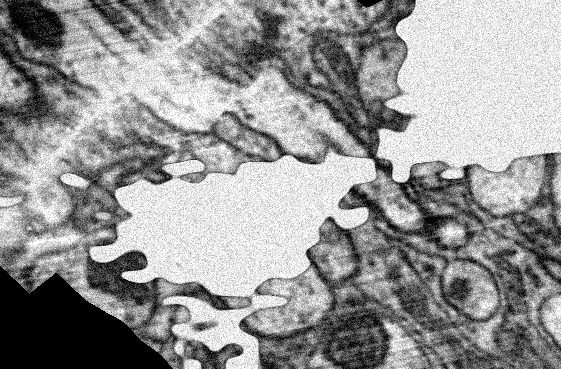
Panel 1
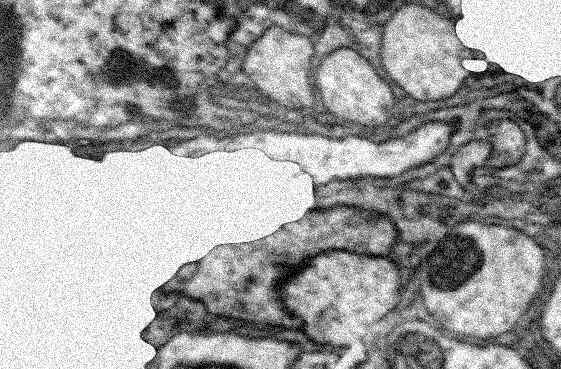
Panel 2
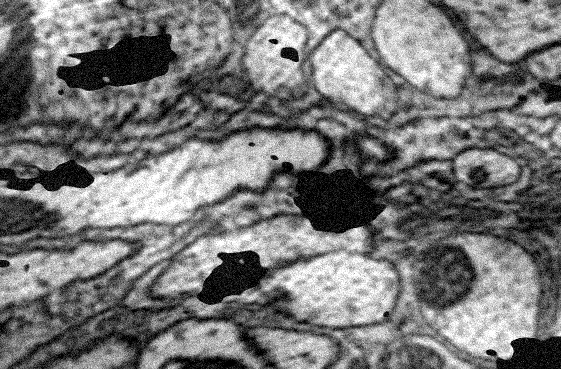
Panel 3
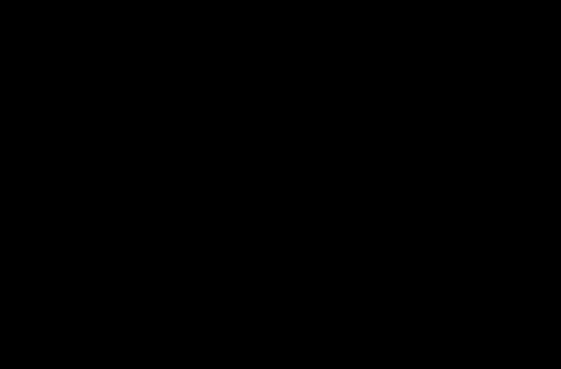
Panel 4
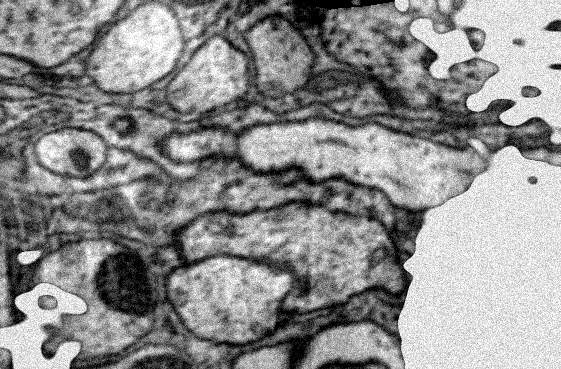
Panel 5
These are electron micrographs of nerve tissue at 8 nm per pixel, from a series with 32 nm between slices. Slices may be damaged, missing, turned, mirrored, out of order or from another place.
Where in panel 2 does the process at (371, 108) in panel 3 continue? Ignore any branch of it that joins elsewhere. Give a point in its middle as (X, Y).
(349, 89)

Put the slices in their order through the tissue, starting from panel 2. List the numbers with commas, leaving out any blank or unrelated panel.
2, 1, 5, 3

